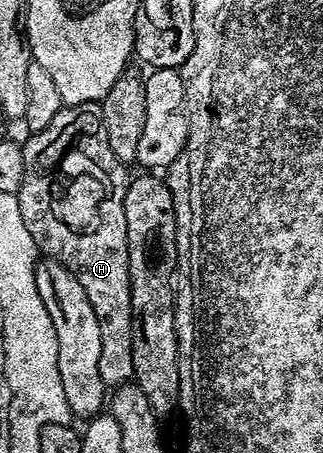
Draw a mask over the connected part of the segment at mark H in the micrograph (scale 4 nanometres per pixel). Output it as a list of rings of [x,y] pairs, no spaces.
[[[87,102],[86,104],[78,104],[77,106],[61,105],[58,116],[54,116],[54,120],[50,120],[50,124],[46,124],[46,128],[29,133],[28,139],[23,139],[22,145],[22,164],[24,171],[22,172],[22,184],[20,186],[28,186],[28,204],[32,204],[32,190],[38,186],[40,180],[44,180],[46,176],[48,182],[54,186],[56,190],[56,198],[60,198],[58,202],[70,202],[70,198],[66,198],[66,190],[60,186],[60,172],[62,174],[72,174],[72,172],[84,172],[96,176],[100,182],[104,182],[104,188],[108,188],[108,184],[112,184],[112,196],[108,202],[104,202],[102,208],[102,216],[100,216],[100,228],[96,236],[90,236],[92,240],[76,240],[76,242],[86,242],[86,244],[72,244],[72,236],[68,240],[46,240],[46,248],[50,252],[64,252],[64,264],[73,276],[78,280],[78,284],[82,284],[82,289],[86,292],[86,300],[90,300],[90,308],[94,308],[94,316],[98,316],[98,329],[102,332],[102,352],[98,355],[98,376],[102,376],[105,387],[115,388],[123,386],[133,381],[132,373],[134,372],[134,348],[132,347],[132,301],[130,300],[130,264],[128,263],[128,241],[126,240],[126,208],[124,201],[126,200],[126,192],[130,181],[130,174],[127,174],[125,163],[119,162],[114,156],[114,152],[110,152],[110,146],[100,146],[102,150],[102,164],[82,164],[82,168],[70,168],[70,156],[64,156],[54,144],[50,142],[72,142],[74,138],[70,136],[78,136],[78,142],[98,142],[98,140],[106,140],[100,138],[100,128],[103,123],[100,120],[100,108],[97,103]]]

